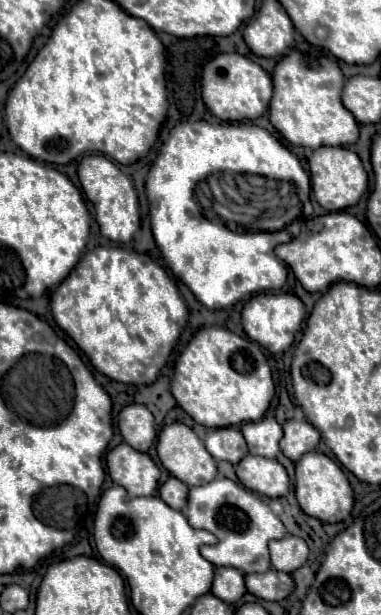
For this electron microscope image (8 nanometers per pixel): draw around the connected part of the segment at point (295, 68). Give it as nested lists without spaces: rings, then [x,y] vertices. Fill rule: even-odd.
[[[298,42],[282,56],[272,72],[274,96],[270,100],[272,126],[294,146],[350,146],[358,140],[358,122],[340,102],[344,74],[324,48]]]

